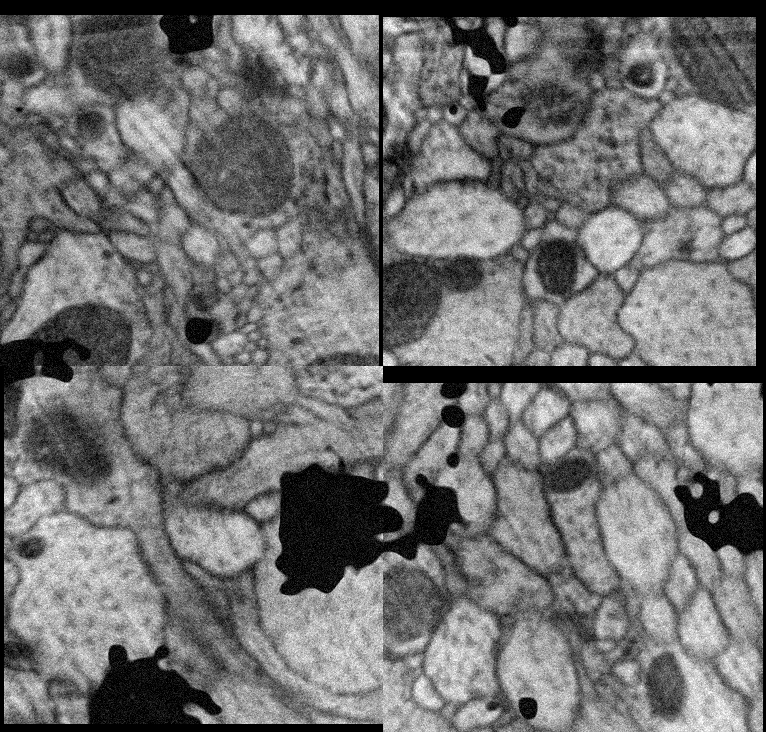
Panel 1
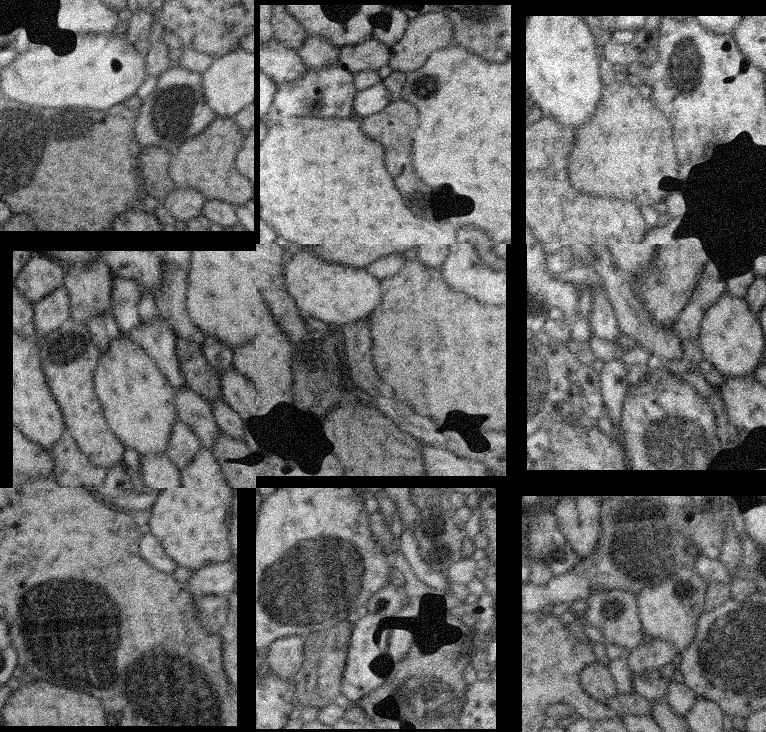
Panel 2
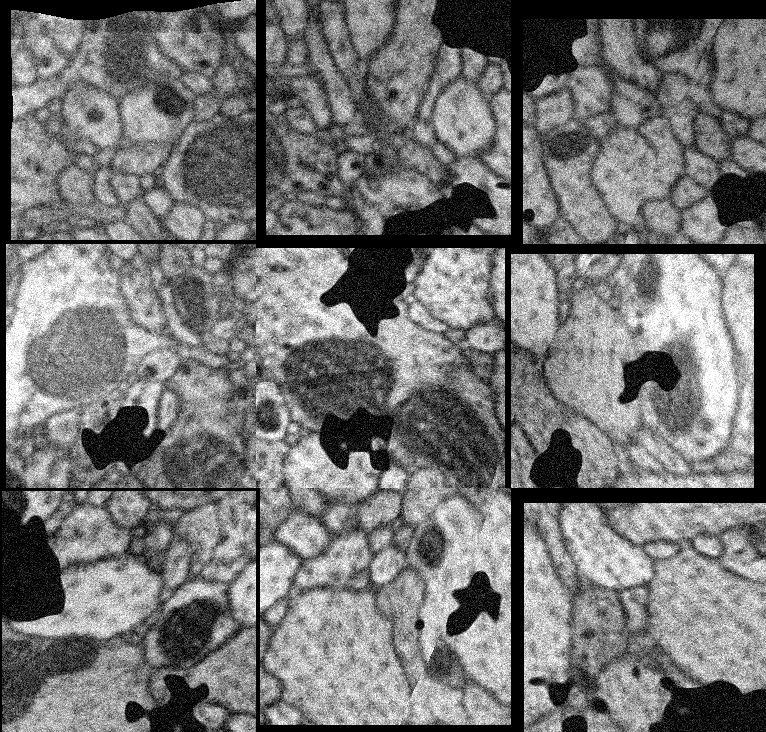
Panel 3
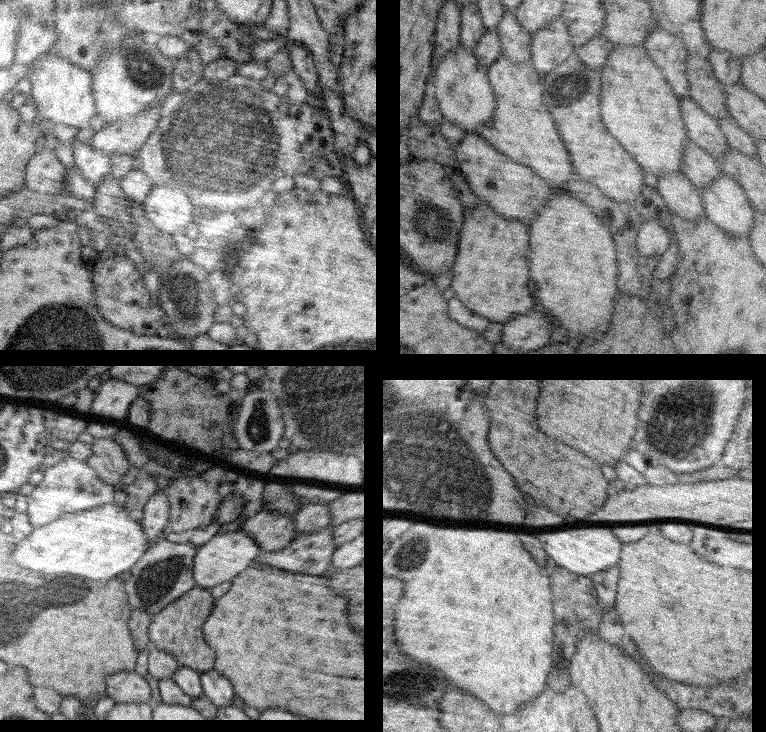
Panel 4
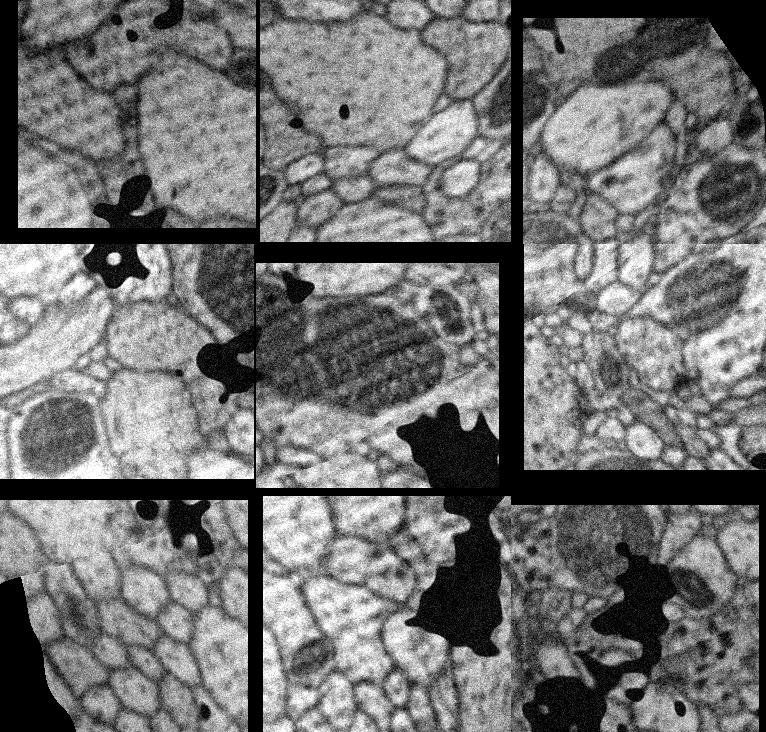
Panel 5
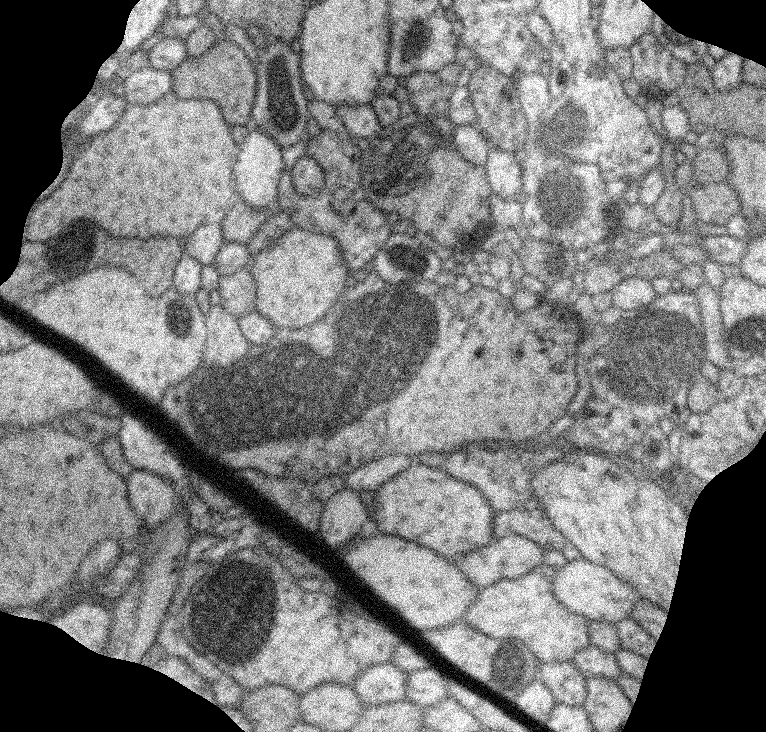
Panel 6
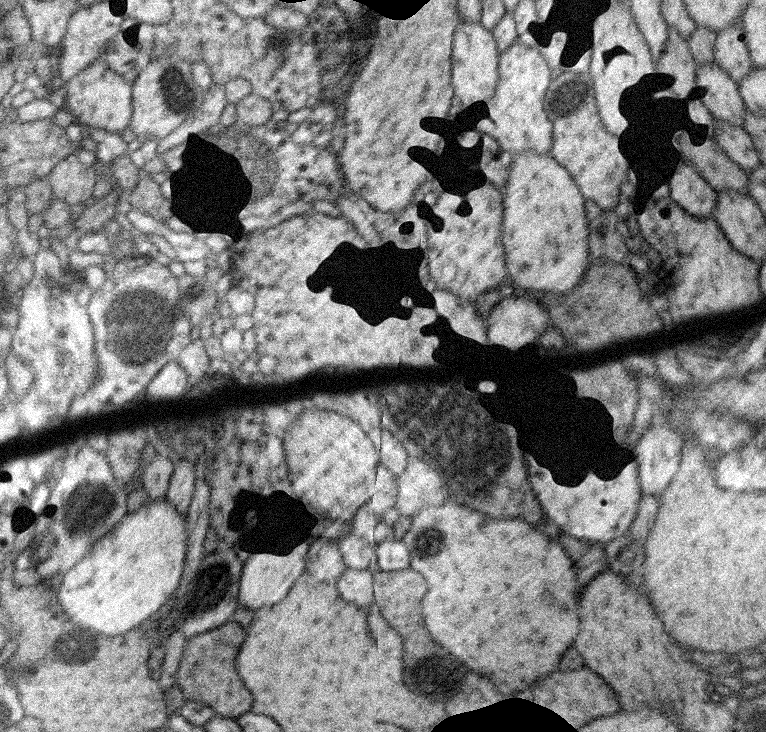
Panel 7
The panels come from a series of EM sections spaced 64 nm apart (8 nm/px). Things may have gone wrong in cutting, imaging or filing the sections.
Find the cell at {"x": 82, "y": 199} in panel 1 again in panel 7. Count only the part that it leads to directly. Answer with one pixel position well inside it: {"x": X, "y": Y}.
{"x": 73, "y": 182}

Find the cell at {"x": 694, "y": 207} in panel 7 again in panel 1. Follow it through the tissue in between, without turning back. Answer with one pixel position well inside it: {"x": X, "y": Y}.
{"x": 700, "y": 631}

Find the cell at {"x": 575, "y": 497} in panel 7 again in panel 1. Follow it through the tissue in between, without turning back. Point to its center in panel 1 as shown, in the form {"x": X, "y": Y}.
{"x": 221, "y": 542}

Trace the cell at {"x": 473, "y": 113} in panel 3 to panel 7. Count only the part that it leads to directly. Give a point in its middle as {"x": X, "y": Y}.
{"x": 476, "y": 61}

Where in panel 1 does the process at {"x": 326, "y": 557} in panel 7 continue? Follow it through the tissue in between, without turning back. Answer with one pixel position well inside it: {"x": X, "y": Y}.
{"x": 641, "y": 196}

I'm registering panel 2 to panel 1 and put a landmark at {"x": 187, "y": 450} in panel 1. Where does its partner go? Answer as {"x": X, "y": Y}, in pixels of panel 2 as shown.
{"x": 583, "y": 241}

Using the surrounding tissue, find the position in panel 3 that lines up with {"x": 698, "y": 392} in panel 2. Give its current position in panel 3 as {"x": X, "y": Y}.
{"x": 433, "y": 180}

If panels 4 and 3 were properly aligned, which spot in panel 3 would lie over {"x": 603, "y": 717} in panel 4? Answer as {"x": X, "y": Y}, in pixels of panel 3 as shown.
{"x": 630, "y": 727}

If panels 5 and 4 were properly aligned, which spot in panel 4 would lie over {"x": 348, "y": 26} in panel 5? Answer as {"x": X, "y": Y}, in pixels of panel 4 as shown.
{"x": 268, "y": 697}

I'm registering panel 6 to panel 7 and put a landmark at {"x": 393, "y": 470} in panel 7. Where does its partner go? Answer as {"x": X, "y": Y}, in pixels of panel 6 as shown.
{"x": 247, "y": 322}

